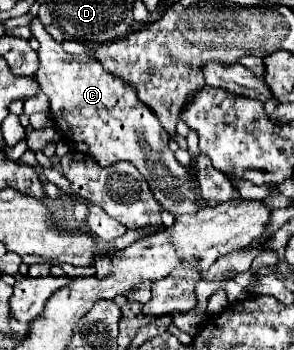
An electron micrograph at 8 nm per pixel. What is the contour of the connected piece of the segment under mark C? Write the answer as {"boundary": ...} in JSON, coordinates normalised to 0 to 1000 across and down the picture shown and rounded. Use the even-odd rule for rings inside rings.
{"boundary":[[[129,54],[102,66],[102,83],[136,123],[136,191],[116,220],[143,243],[143,266],[163,271],[170,329],[184,334],[197,369],[211,369],[218,391],[252,409],[293,409],[299,443],[347,477],[388,471],[395,460],[442,460],[490,500],[551,597],[578,603],[592,620],[612,620],[619,609],[667,609],[701,591],[701,574],[667,557],[639,506],[646,483],[585,454],[592,443],[565,426],[578,391],[565,391],[565,374],[551,369],[537,334],[524,334],[517,311],[469,283],[463,254],[347,197],[347,186],[333,186],[313,163],[224,151],[211,129],[156,94]]]}

